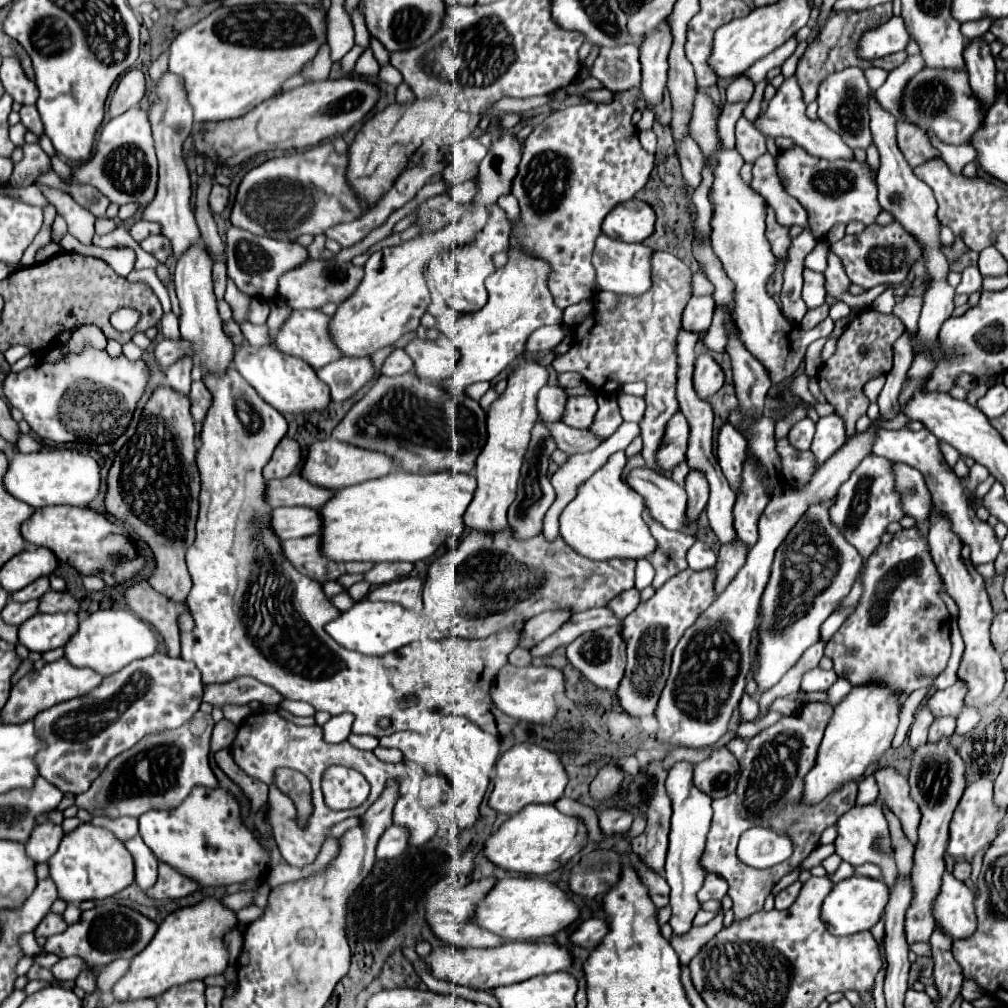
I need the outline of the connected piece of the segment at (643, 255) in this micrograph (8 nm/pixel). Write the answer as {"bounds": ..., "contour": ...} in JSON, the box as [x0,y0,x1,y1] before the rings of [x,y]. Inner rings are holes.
{"bounds":[592,233,652,295],"contour":[[[604,233],[596,239],[592,265],[598,275],[598,285],[604,291],[614,291],[616,295],[642,295],[652,285],[652,249],[642,243],[622,243],[606,237]]]}

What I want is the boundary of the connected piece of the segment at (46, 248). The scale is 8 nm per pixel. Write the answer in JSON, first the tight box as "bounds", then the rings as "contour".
{"bounds":[34,243,64,263],"contour":[[[46,243],[46,245],[42,245],[42,247],[36,251],[34,261],[36,261],[36,263],[44,263],[44,261],[48,261],[50,257],[56,257],[60,251],[64,251],[64,249],[58,247],[58,245],[54,245],[54,243]]]}

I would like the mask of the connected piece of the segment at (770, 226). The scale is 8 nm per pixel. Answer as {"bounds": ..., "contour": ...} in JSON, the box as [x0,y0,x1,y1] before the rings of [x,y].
{"bounds":[766,207,790,261],"contour":[[[768,207],[768,215],[766,215],[766,239],[772,245],[772,253],[786,261],[788,259],[788,245],[790,245],[790,237],[788,237],[788,227],[782,227],[776,217],[772,207]]]}

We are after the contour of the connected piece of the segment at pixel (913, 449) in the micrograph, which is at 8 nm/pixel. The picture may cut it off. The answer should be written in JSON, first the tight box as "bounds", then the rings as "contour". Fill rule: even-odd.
{"bounds":[874,429,1000,565],"contour":[[[882,429],[876,437],[874,443],[874,453],[882,455],[882,457],[892,457],[892,461],[902,461],[908,463],[910,467],[918,469],[920,473],[924,473],[924,481],[928,485],[928,491],[932,493],[932,505],[934,509],[950,519],[950,529],[960,537],[960,541],[964,545],[970,547],[972,551],[972,561],[976,565],[980,563],[990,563],[996,559],[996,555],[1000,553],[1000,541],[996,539],[996,533],[992,529],[992,525],[988,525],[988,521],[980,521],[976,517],[976,509],[972,507],[972,495],[976,493],[976,487],[986,479],[984,475],[978,477],[974,469],[970,469],[966,479],[960,479],[944,461],[936,437],[928,431],[921,429],[920,431],[910,431],[910,429],[898,429],[898,431],[890,431],[890,429]]]}

